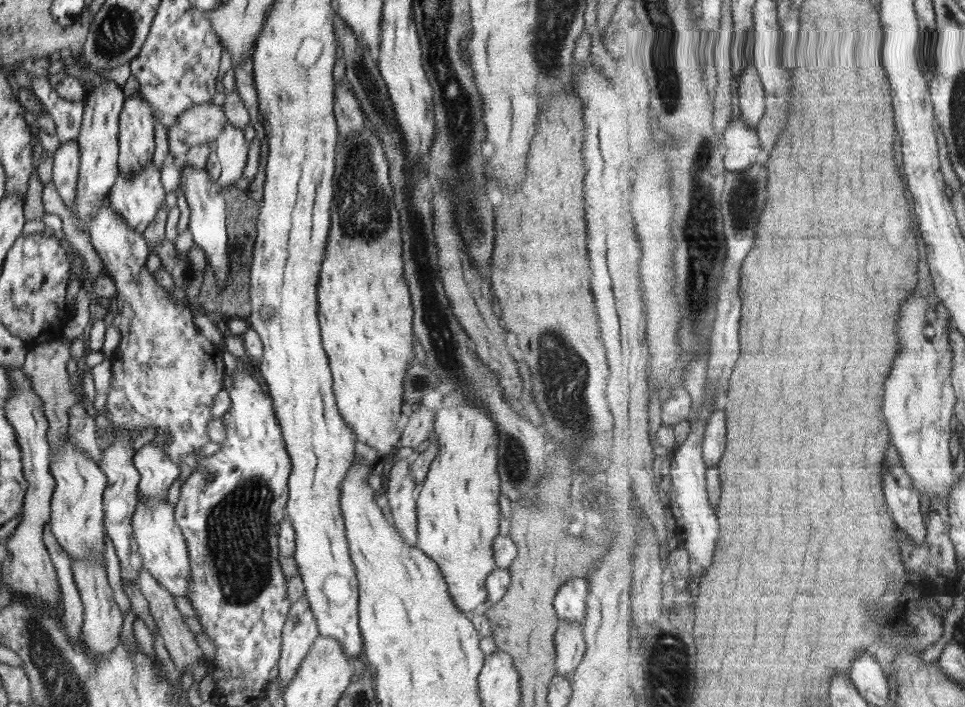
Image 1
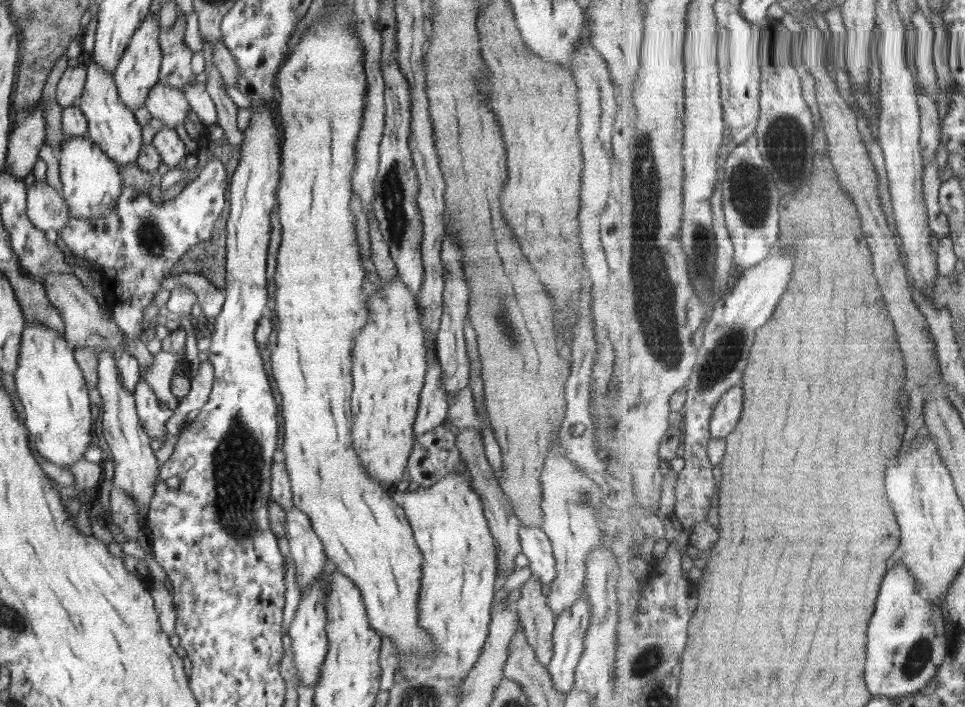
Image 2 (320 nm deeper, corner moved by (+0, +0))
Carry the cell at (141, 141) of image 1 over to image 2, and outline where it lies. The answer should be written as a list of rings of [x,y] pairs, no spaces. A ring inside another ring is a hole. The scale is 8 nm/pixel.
[[[148,13],[142,24],[138,26],[138,30],[134,31],[134,36],[130,38],[130,44],[126,46],[126,52],[113,74],[118,96],[132,112],[140,106],[145,106],[148,92],[159,82],[162,50],[158,44],[158,30],[160,30],[159,14]]]

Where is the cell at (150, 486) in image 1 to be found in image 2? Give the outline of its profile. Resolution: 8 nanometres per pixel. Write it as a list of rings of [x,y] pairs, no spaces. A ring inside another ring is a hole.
[[[138,381],[133,392],[137,413],[143,427],[151,438],[158,438],[164,442],[164,434],[168,433],[167,420],[170,411],[163,407],[156,394],[146,381]]]

